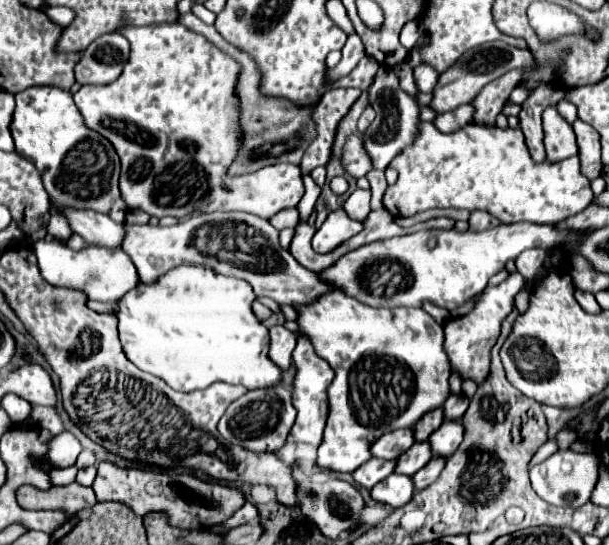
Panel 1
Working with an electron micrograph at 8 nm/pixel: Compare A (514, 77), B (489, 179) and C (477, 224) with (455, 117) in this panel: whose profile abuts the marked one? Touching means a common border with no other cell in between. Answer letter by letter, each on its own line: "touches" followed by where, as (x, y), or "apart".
A: touches (473, 112)
B: touches (453, 130)
C: apart

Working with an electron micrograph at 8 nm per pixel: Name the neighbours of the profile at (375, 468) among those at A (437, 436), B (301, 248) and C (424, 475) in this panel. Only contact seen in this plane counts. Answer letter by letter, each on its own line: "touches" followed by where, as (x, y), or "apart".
A: apart
B: apart
C: apart

